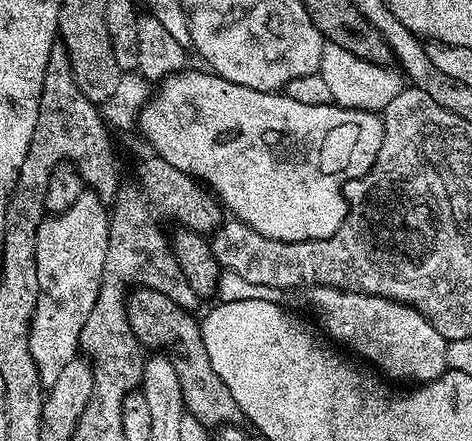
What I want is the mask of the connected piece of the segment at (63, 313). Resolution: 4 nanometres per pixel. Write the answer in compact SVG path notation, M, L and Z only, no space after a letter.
M83 191L64 212L41 220L36 231L38 302L28 337L30 354L44 386L57 380L66 362L77 359L80 331L86 326L90 310L94 310L106 266L110 214L96 192Z

